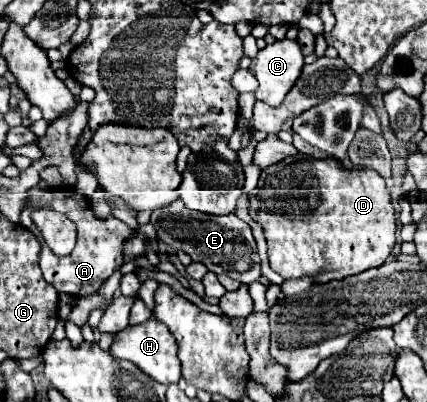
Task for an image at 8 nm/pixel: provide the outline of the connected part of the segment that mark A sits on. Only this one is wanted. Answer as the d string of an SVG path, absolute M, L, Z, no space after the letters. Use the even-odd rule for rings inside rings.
M80 206L76 208L76 214L68 214L70 220L78 226L78 242L76 248L68 256L56 256L45 243L41 232L35 227L29 208L24 208L22 212L22 226L30 230L41 243L40 268L44 278L58 290L66 292L72 296L88 296L100 290L100 286L106 282L106 278L124 262L122 260L122 244L126 238L130 238L136 230L128 228L124 222L118 218L106 218L100 220L94 216L90 206Z

